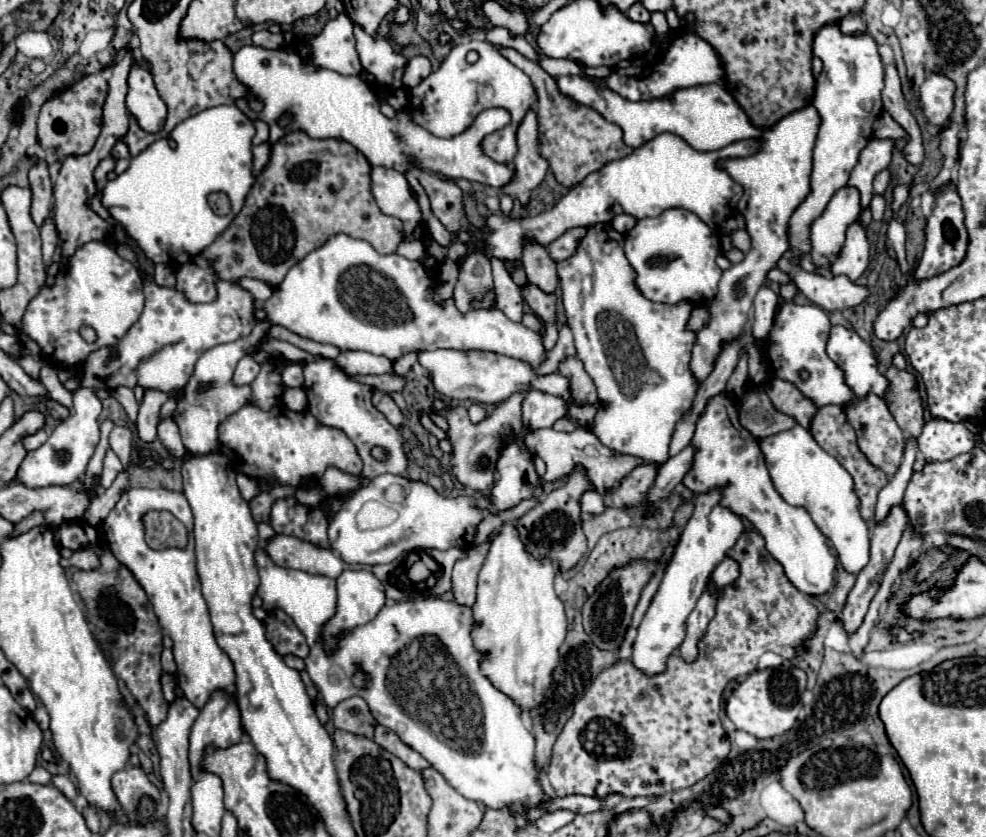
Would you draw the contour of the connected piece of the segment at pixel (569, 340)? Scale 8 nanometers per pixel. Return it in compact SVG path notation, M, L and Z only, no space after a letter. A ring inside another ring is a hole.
M565 324L561 330L559 330L559 342L555 344L555 348L551 352L547 352L547 358L543 364L539 364L537 372L539 374L549 374L549 372L555 372L557 370L557 364L561 360L565 360L567 356L575 356L575 344L573 344L573 334L571 334L571 328Z

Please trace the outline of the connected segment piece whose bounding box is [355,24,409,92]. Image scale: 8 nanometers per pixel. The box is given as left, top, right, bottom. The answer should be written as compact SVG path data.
M355 24L355 40L357 40L357 52L361 58L363 70L367 74L375 76L375 84L379 84L379 88L383 88L385 92L395 92L395 88L403 88L403 72L405 72L409 60L401 52L397 52L391 42L387 42L385 38L379 38L379 36L365 34L363 28L359 28L357 24Z

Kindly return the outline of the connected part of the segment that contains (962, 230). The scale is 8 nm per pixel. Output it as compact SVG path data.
M945 186L939 194L937 194L937 204L935 210L927 222L925 228L925 248L923 254L919 258L919 264L915 268L913 278L915 280L923 280L923 278L933 278L939 276L955 266L959 266L965 260L967 254L967 228L963 224L963 208L961 208L961 198L957 194L957 190L953 186Z

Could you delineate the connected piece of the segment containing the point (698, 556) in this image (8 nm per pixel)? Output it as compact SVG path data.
M719 492L701 494L695 498L695 510L681 534L677 550L663 574L661 586L645 612L637 638L633 644L633 664L645 674L653 676L665 670L665 660L673 654L685 636L685 620L695 608L701 592L707 588L711 572L723 562L727 552L735 546L737 538L743 534L743 522L739 516L731 514L727 508L719 506Z

